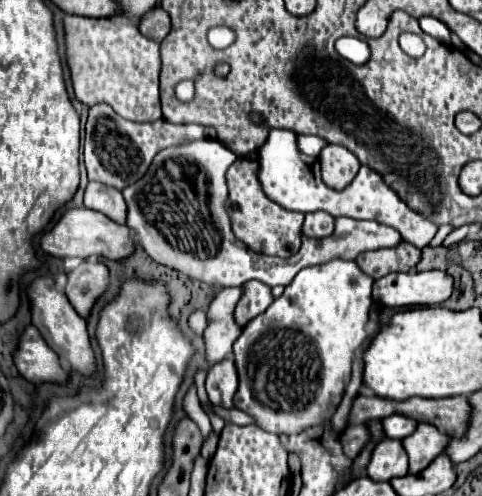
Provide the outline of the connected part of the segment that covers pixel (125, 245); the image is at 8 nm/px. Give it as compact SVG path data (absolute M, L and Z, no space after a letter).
M68 209L64 217L54 225L50 233L42 237L42 249L56 257L102 257L110 261L122 261L130 257L136 249L136 237L126 225L118 225L106 215L92 211L92 209Z

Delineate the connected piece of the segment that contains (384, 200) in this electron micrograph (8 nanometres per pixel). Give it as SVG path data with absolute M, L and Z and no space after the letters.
M270 129L268 141L258 149L258 165L260 165L258 181L264 195L288 211L300 211L300 213L326 211L332 217L344 215L354 219L372 219L388 227L394 227L404 241L410 241L420 249L430 243L430 239L438 229L434 223L426 221L420 213L412 213L412 209L404 201L400 201L400 197L392 189L388 189L382 177L378 177L378 173L374 173L366 165L360 167L356 179L344 191L334 191L326 187L324 181L320 179L318 159L298 153L296 135L290 131Z

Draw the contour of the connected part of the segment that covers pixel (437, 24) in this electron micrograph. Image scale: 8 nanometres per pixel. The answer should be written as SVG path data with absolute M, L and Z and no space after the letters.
M424 17L424 31L428 35L432 35L434 39L438 39L438 41L450 41L450 31L448 31L448 27L440 19Z

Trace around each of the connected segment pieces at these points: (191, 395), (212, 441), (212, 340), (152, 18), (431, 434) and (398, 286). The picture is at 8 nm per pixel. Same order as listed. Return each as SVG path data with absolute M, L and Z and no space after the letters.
M192 385L190 387L190 391L188 391L188 395L184 397L184 411L186 411L186 415L192 419L192 421L196 421L196 425L200 427L200 431L202 431L202 435L206 437L210 431L212 431L212 427L210 427L210 419L208 419L208 415L204 413L204 409L200 407L200 401L198 401L198 397L196 397L196 387Z
M212 431L212 433L210 433L208 437L206 437L206 441L204 441L202 445L201 455L204 458L211 458L215 454L218 441L219 441L218 433L214 433L214 431Z
M244 287L222 289L218 293L218 297L210 303L208 317L212 323L204 331L208 365L214 365L214 363L226 359L232 353L234 341L242 333L242 329L232 319L232 311L234 311L236 303L240 301L242 293L244 293Z
M154 7L152 11L148 11L140 23L140 31L142 35L146 35L148 39L156 41L156 43L162 43L162 39L170 33L170 17L164 9L158 9Z
M420 423L410 437L402 439L402 445L410 457L410 473L420 473L426 469L426 465L430 465L440 453L446 451L448 443L448 435L440 433L434 425Z
M446 271L390 273L374 281L372 299L386 307L438 305L454 291L454 279Z

